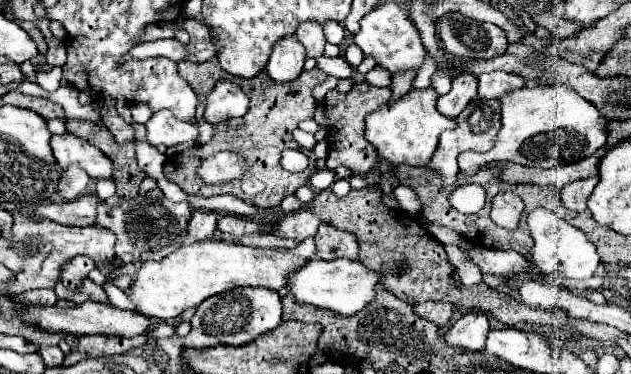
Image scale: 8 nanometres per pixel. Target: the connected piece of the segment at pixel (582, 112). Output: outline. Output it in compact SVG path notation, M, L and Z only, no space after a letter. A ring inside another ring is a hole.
M562 83L508 91L500 97L500 103L502 129L498 131L494 146L485 153L466 151L457 159L460 172L466 177L493 161L552 169L556 165L576 163L606 145L606 119L590 101L582 99L574 89Z

